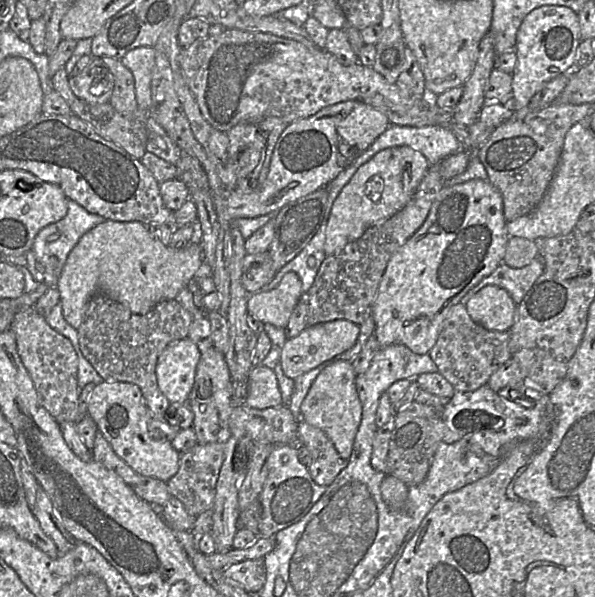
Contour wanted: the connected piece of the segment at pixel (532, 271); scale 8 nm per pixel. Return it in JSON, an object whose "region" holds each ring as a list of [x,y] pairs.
{"region":[[[541,256],[534,258],[529,265],[519,269],[511,268],[502,262],[489,276],[472,288],[461,299],[460,304],[465,305],[483,287],[495,285],[505,289],[513,302],[518,305],[543,271],[544,263]]]}

